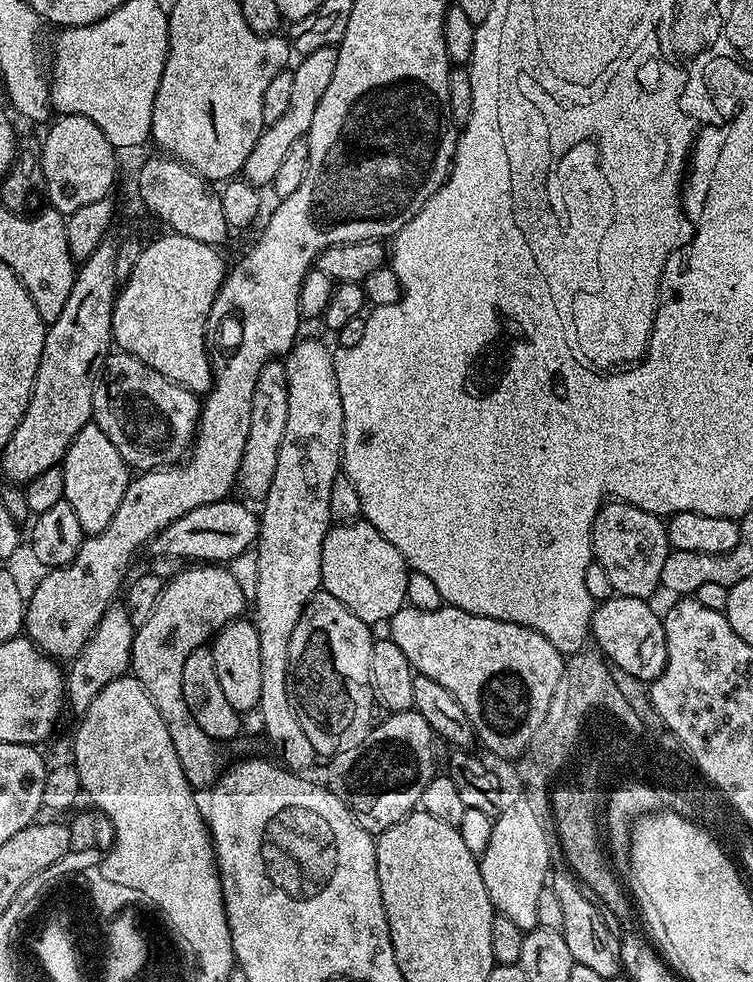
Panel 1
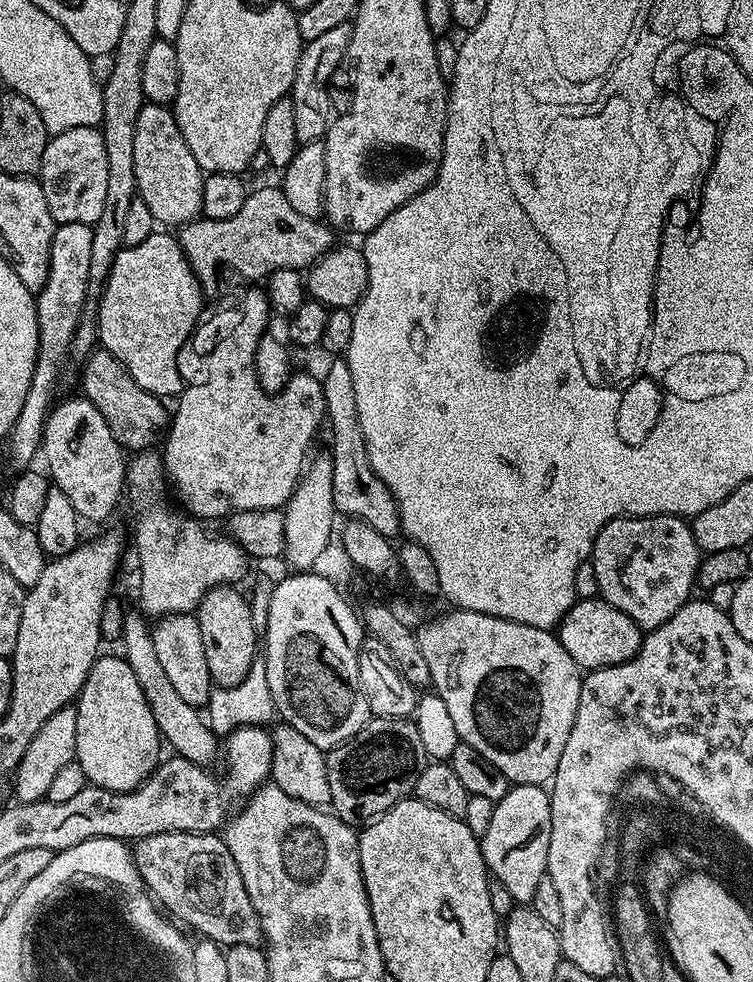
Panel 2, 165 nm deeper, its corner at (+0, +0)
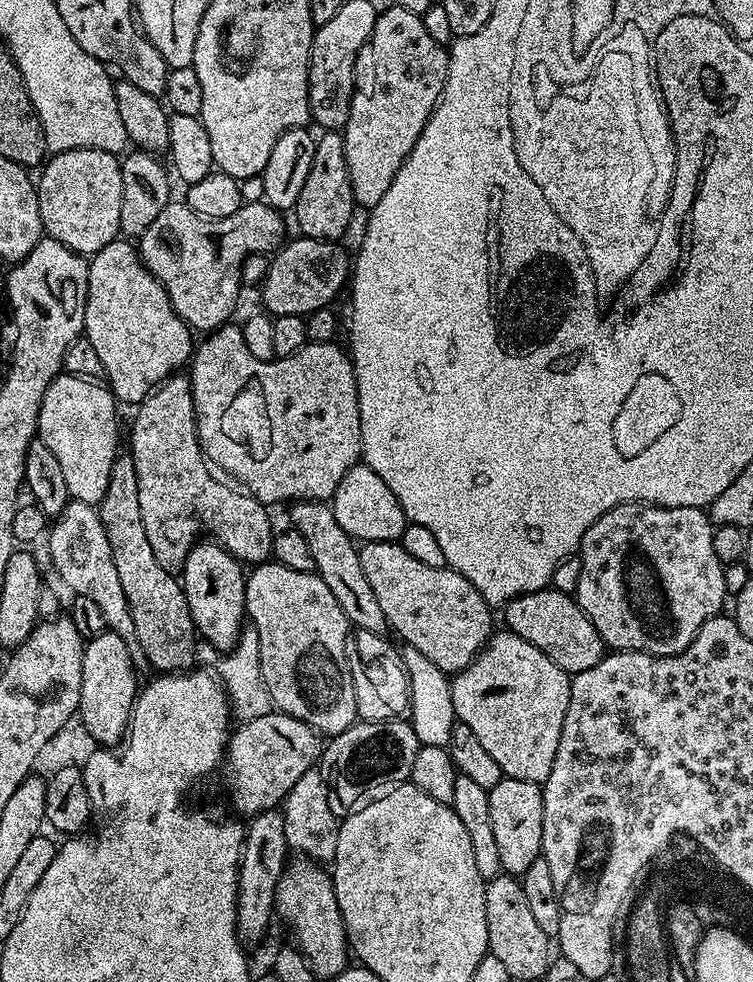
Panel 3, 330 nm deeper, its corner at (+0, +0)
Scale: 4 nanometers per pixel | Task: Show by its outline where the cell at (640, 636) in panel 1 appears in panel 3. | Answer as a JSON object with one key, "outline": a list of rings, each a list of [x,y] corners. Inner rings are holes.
{"outline":[[[546,587],[537,592],[524,592],[509,604],[503,605],[504,620],[507,631],[526,638],[530,646],[538,646],[546,658],[553,660],[564,672],[575,674],[590,670],[606,654],[604,639],[598,634],[594,622],[579,606],[569,593],[560,592],[557,588]]]}

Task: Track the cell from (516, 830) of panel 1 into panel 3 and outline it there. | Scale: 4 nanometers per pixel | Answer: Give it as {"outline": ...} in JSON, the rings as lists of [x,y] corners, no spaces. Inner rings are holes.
{"outline":[[[502,779],[498,786],[490,789],[490,822],[494,826],[494,839],[498,842],[498,858],[502,858],[502,869],[507,875],[523,876],[530,862],[541,859],[542,814],[544,794],[541,785],[529,780]]]}

